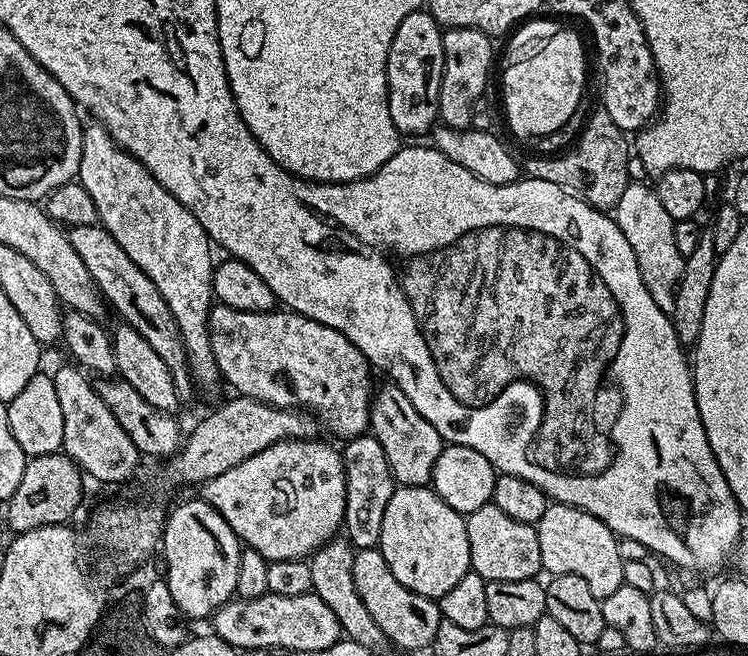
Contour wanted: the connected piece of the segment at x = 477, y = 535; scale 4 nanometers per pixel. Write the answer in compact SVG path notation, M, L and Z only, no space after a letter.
M491 502L467 513L464 525L466 538L470 542L471 571L477 572L483 580L518 582L541 575L542 550L538 546L538 534L533 525L509 518Z

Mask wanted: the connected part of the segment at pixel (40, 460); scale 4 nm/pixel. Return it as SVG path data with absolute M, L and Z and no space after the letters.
M63 451L31 457L24 465L18 490L14 490L12 497L6 501L8 524L13 528L12 532L17 534L36 527L68 524L84 496L83 479L85 477L80 467L69 456L65 456Z

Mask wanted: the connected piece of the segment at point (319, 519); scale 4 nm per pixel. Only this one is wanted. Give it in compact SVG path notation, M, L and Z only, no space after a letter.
M319 439L283 440L251 455L237 467L231 467L218 478L202 486L202 498L218 510L243 545L258 550L269 562L301 560L321 545L335 539L341 531L348 505L348 482L343 455Z

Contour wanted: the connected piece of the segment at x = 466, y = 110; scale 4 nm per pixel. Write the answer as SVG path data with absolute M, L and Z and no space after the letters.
M450 28L444 32L442 38L442 90L440 91L440 120L443 127L468 130L472 128L472 107L480 96L485 95L488 75L492 72L492 44L493 41L484 32L473 28Z

